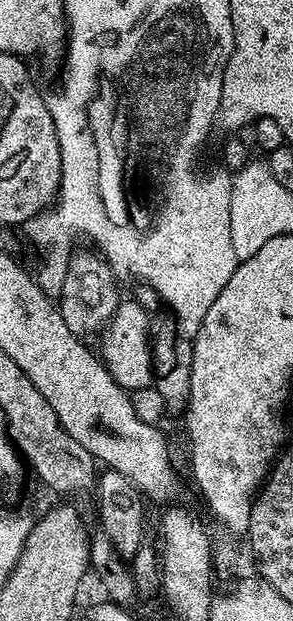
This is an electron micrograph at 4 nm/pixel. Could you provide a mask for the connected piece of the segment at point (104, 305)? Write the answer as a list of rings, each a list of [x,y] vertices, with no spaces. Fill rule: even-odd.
[[[78,247],[69,255],[69,269],[65,272],[65,281],[59,293],[59,307],[63,322],[67,322],[67,330],[82,338],[96,337],[104,330],[123,299],[122,293],[117,293],[118,277],[105,257],[96,250],[86,248]]]

